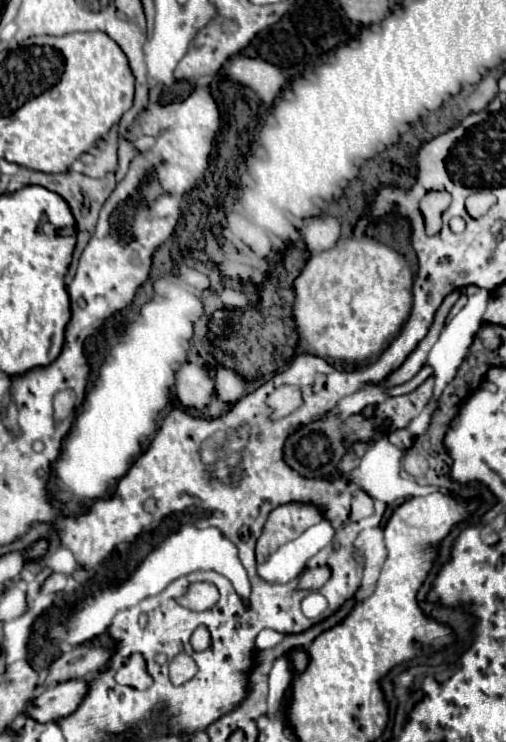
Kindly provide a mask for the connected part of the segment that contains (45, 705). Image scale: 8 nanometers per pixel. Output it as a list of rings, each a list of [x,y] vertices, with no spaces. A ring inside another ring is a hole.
[[[68,680],[42,690],[26,712],[38,722],[56,722],[70,716],[88,694],[88,680]]]

